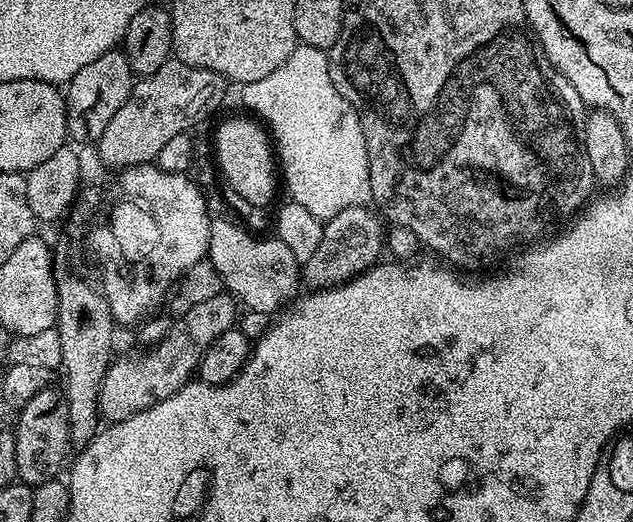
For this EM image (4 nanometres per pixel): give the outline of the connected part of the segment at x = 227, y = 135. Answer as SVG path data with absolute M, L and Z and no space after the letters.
M252 117L249 118L229 118L218 128L217 166L232 193L243 196L243 200L248 200L250 204L268 207L277 182L279 186L279 174L275 169L275 150L266 127L258 124Z

